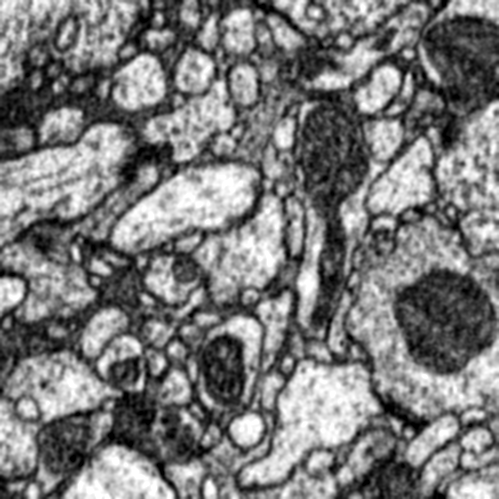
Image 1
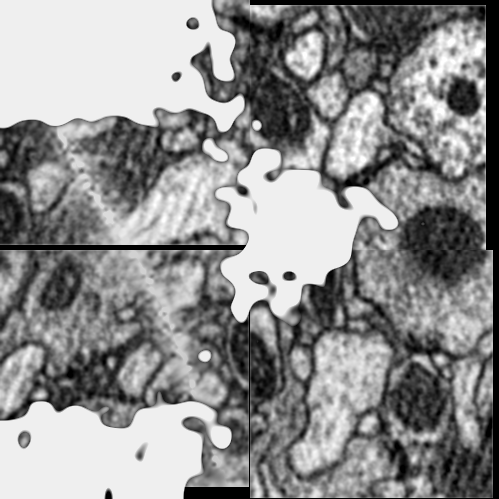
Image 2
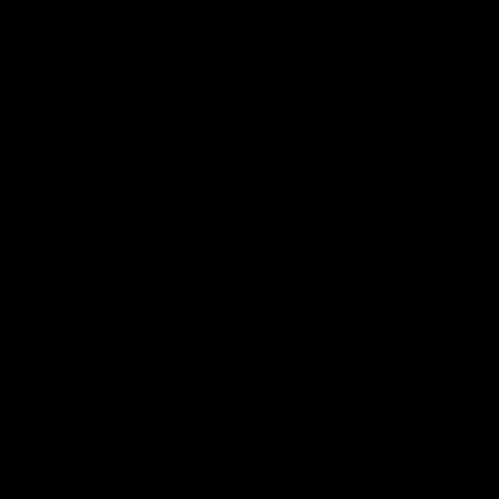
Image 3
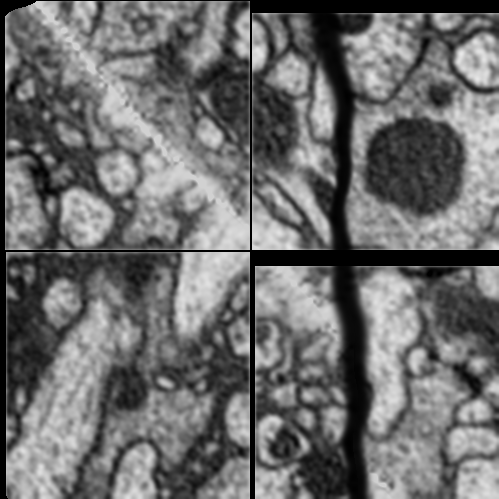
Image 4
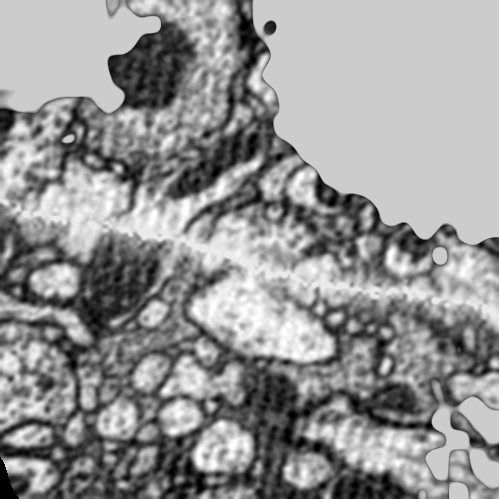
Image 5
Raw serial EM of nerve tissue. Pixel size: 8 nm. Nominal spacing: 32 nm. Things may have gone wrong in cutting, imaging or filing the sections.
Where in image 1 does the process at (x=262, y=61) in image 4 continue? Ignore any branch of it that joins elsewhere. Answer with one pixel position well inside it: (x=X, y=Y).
(x=371, y=98)

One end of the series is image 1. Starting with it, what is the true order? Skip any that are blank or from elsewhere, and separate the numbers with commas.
1, 4, 5, 2

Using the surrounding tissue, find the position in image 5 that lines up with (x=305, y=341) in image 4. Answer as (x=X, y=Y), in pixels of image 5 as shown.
(x=313, y=235)

